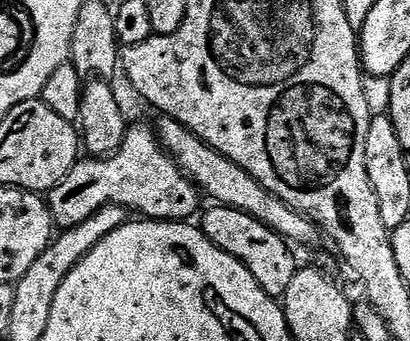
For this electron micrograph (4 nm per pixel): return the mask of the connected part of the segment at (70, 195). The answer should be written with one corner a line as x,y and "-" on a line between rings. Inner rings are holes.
142,123
129,127
119,152
112,156
81,159
70,174
66,174
63,182
47,193
48,209
52,211
57,229
78,226
78,222
86,222
90,214
111,204
127,208
129,213
149,220
184,222
197,215
201,207
201,193
160,145
160,137
155,131

